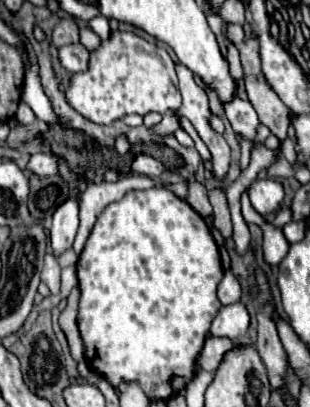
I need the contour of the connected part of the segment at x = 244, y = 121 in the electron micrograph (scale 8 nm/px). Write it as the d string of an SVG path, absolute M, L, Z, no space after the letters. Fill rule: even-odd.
M236 97L232 103L224 105L224 111L236 135L242 135L244 139L250 139L250 141L256 137L260 119L248 101L242 101L240 97Z

